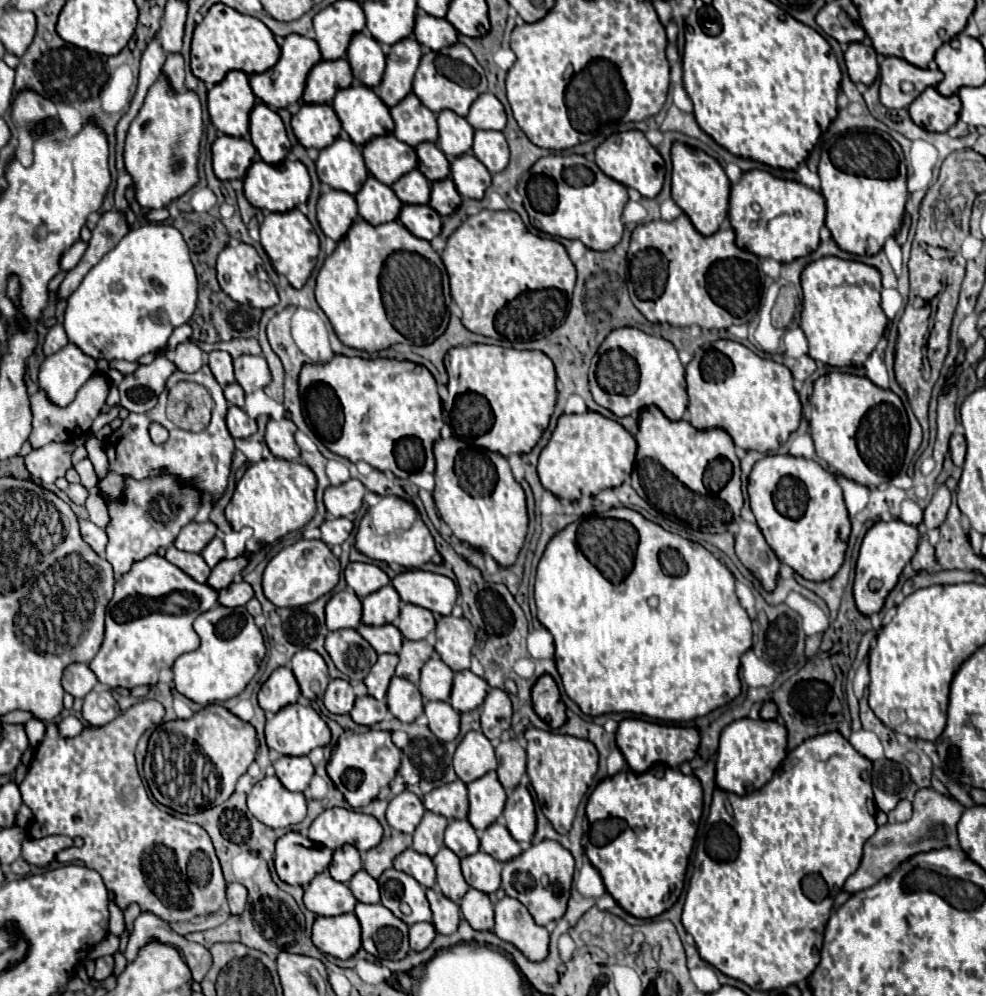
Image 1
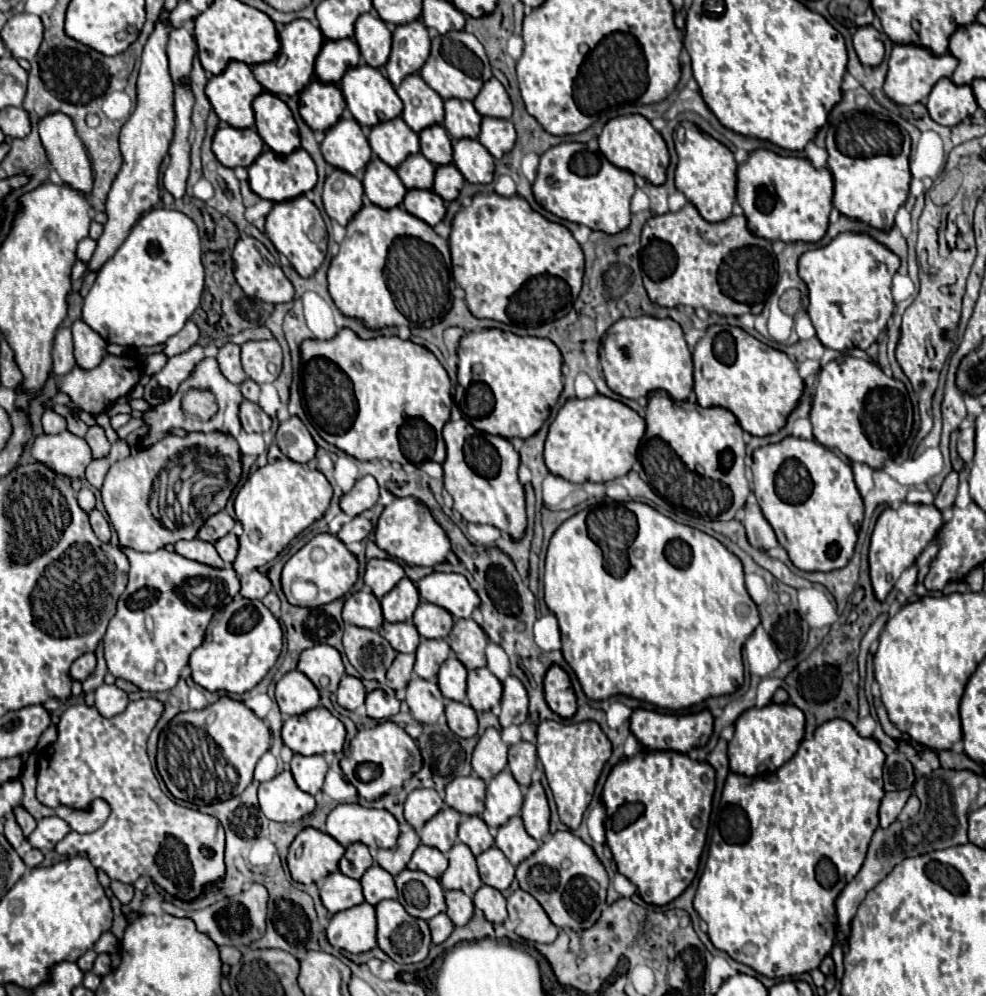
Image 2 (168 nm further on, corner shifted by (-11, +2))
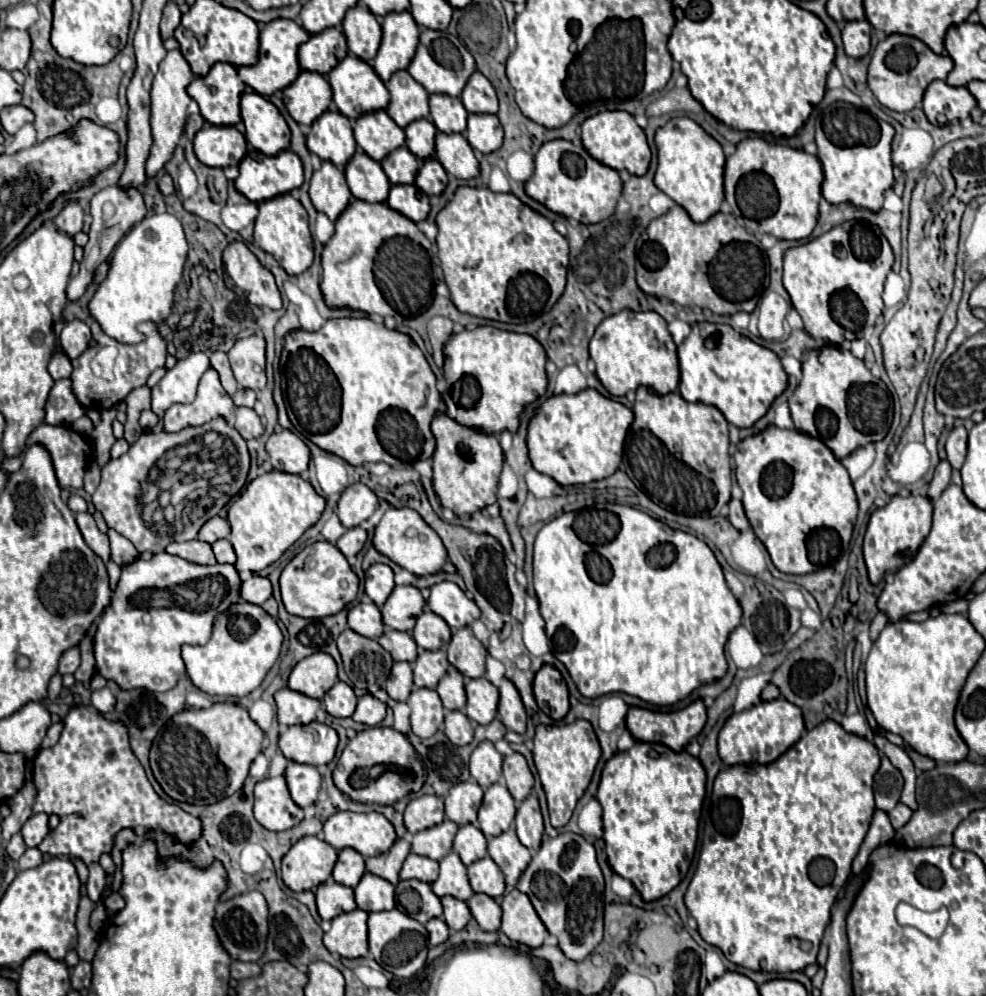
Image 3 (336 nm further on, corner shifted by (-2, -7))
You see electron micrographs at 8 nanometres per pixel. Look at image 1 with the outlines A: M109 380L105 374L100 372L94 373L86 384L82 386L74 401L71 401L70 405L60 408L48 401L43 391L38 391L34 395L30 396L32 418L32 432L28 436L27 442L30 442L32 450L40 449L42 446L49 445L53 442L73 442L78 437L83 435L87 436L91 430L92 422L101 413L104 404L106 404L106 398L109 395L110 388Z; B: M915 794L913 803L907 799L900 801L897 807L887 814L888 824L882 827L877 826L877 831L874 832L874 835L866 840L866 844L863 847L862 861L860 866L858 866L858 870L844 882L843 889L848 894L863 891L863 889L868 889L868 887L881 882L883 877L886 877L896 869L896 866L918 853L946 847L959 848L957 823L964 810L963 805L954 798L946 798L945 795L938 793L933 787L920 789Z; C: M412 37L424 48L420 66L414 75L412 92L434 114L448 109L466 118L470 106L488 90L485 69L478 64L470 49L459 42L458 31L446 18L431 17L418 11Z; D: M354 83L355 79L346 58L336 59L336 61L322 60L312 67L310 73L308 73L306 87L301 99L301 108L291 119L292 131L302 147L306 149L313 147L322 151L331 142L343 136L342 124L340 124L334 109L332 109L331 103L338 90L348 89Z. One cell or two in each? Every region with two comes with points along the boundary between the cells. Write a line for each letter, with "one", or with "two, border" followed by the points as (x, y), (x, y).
A: one
B: two, border (913, 803), (912, 814), (907, 820), (888, 822)
C: two, border (458, 42), (446, 45), (436, 52), (431, 49), (424, 49)
D: two, border (301, 104), (316, 104), (330, 104)

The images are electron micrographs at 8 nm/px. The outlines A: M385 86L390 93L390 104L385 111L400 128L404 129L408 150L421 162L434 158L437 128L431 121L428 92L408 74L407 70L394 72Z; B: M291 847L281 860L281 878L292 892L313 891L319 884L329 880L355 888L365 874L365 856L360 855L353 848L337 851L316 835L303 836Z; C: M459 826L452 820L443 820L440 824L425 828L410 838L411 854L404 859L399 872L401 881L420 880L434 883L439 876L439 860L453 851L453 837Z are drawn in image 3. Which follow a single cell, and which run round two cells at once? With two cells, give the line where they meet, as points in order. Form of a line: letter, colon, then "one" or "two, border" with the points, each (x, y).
A: two, border (430, 119), (416, 119), (404, 129)
B: two, border (338, 851), (332, 869), (332, 879)
C: two, border (411, 853), (426, 855), (438, 861)

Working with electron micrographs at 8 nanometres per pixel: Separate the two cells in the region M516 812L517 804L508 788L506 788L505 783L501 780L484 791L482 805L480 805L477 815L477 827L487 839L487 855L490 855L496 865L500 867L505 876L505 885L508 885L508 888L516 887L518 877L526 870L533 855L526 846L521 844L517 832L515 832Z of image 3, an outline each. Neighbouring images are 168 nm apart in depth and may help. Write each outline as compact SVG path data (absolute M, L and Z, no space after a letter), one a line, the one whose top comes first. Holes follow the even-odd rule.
M503 780L484 791L482 805L478 809L477 827L486 839L500 835L514 826L517 804Z
M515 827L487 839L487 855L492 857L505 876L505 885L515 888L518 877L526 870L533 853L518 839Z

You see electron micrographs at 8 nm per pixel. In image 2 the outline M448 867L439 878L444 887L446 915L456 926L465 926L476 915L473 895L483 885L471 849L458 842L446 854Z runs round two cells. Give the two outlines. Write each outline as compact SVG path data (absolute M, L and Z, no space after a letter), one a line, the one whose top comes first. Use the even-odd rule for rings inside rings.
M458 842L446 854L448 867L439 878L444 890L463 891L473 898L475 892L483 885L476 864L476 856L471 849Z
M444 890L446 900L446 915L456 926L465 926L476 915L472 897L463 891Z

